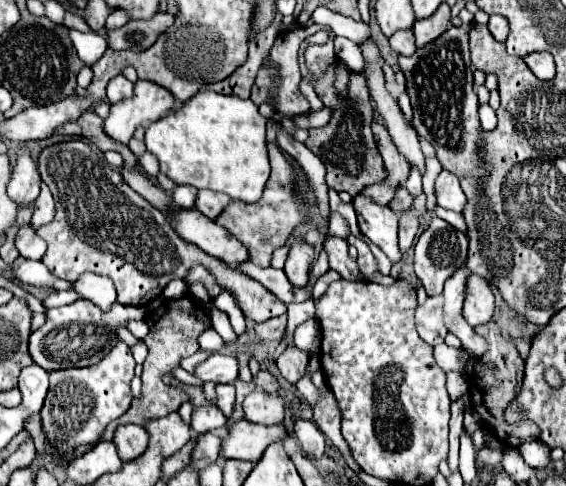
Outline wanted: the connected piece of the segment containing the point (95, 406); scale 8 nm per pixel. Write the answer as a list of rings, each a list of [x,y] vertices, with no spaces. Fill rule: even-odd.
[[[118,341],[114,349],[96,365],[50,373],[50,389],[42,407],[42,427],[54,449],[68,453],[72,445],[96,443],[106,425],[130,409],[134,399],[130,391],[134,367],[136,363],[128,345]]]

